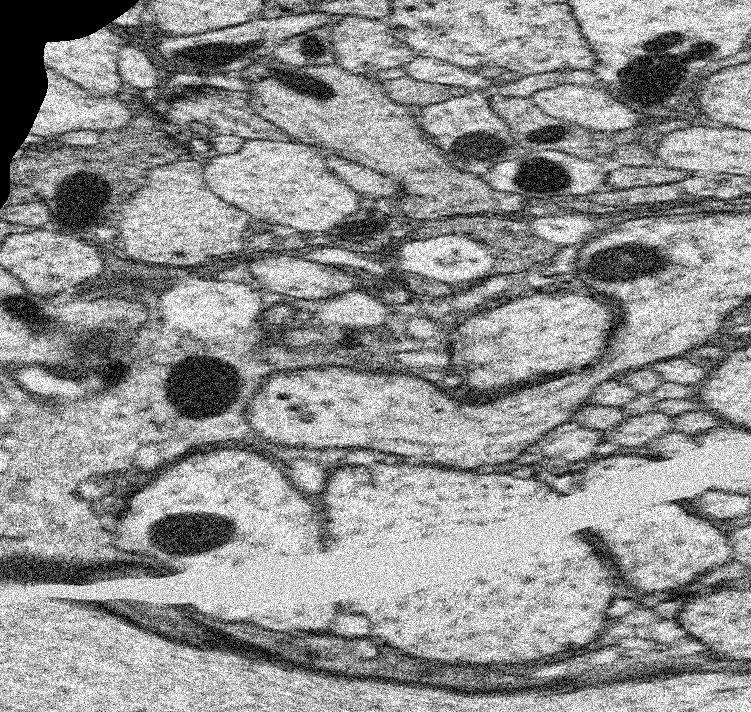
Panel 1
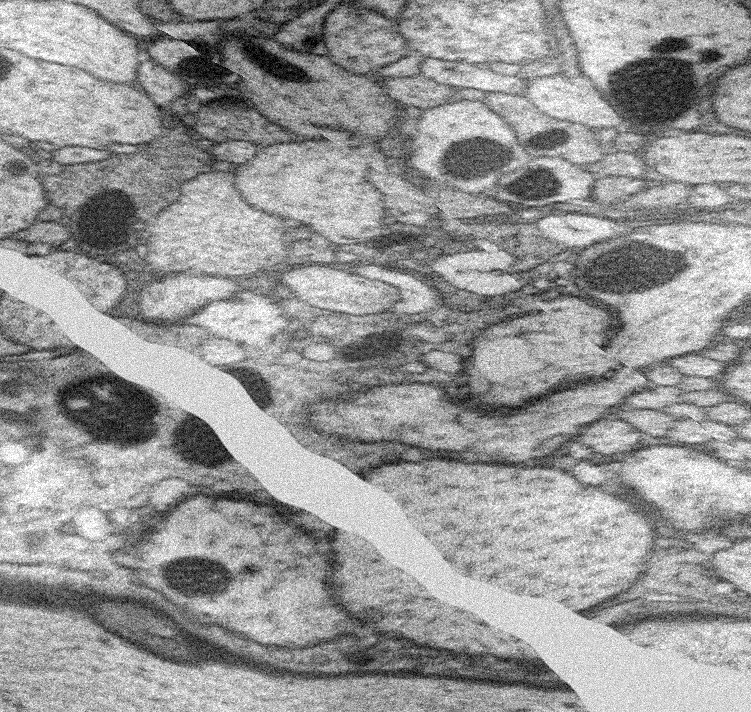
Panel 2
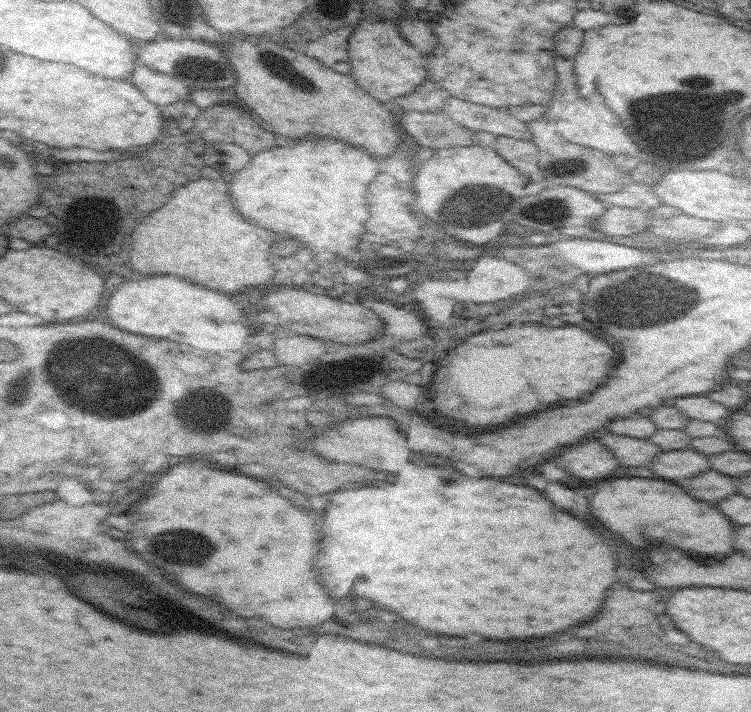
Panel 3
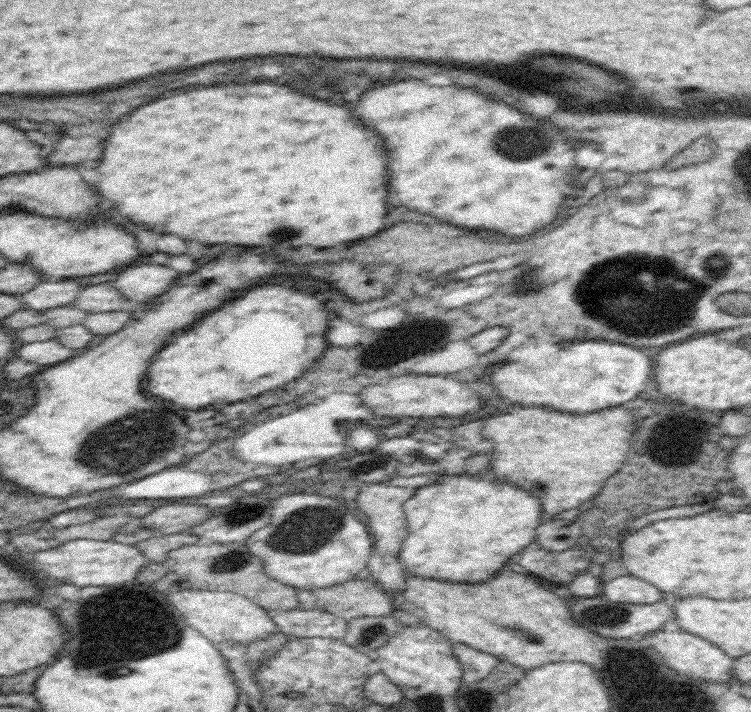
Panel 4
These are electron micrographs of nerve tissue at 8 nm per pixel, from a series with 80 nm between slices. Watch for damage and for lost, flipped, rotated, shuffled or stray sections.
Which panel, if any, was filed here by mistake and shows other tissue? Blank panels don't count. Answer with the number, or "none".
none

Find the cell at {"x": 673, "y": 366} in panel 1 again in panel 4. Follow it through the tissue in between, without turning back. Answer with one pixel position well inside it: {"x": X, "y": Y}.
{"x": 49, "y": 353}

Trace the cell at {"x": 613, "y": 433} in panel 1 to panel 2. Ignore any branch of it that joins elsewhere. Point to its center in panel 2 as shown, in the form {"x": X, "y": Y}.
{"x": 693, "y": 431}

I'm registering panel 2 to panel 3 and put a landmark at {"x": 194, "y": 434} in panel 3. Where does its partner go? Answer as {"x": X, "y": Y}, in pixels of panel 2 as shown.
{"x": 204, "y": 463}

